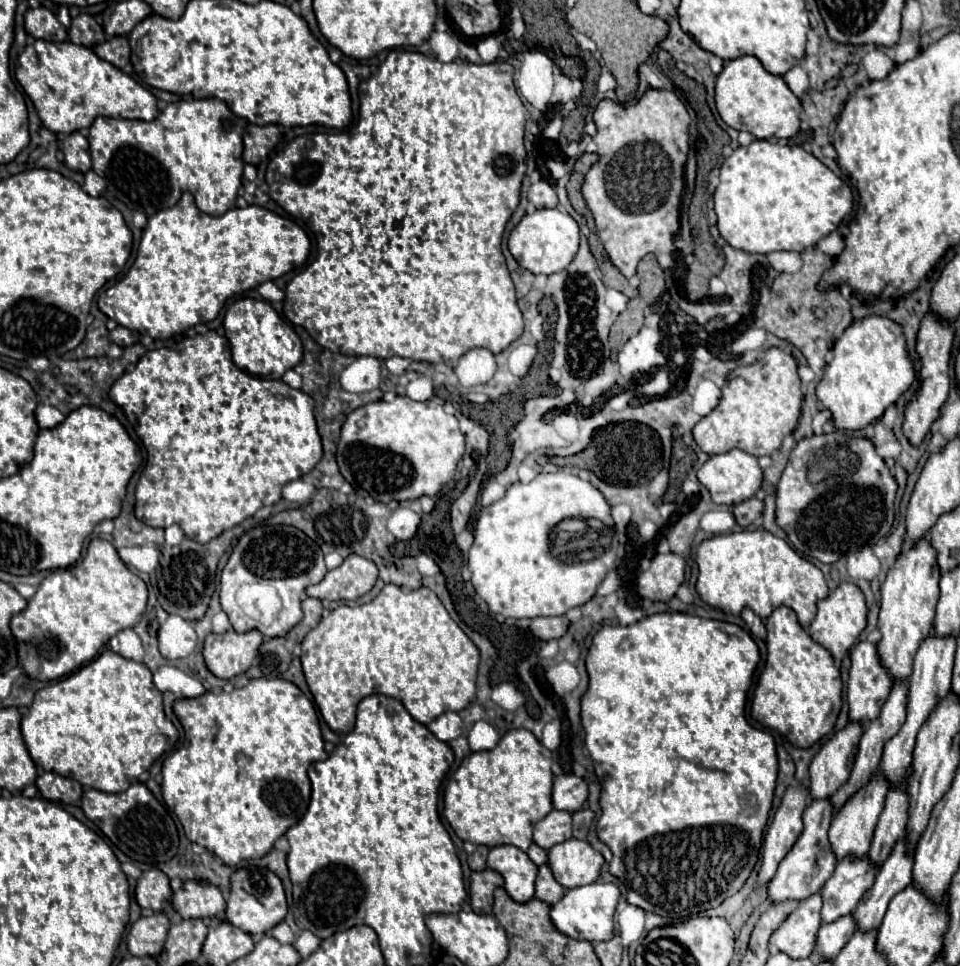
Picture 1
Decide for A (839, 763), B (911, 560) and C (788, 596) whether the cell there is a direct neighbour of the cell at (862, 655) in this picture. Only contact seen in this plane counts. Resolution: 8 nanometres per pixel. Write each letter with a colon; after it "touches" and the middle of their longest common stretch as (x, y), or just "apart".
A: touches (857, 720)
B: touches (881, 662)
C: apart

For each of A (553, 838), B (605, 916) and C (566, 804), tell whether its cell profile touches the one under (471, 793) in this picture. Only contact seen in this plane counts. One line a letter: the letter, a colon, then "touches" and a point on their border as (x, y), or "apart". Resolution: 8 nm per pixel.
A: touches (536, 823)
B: apart
C: touches (551, 791)

